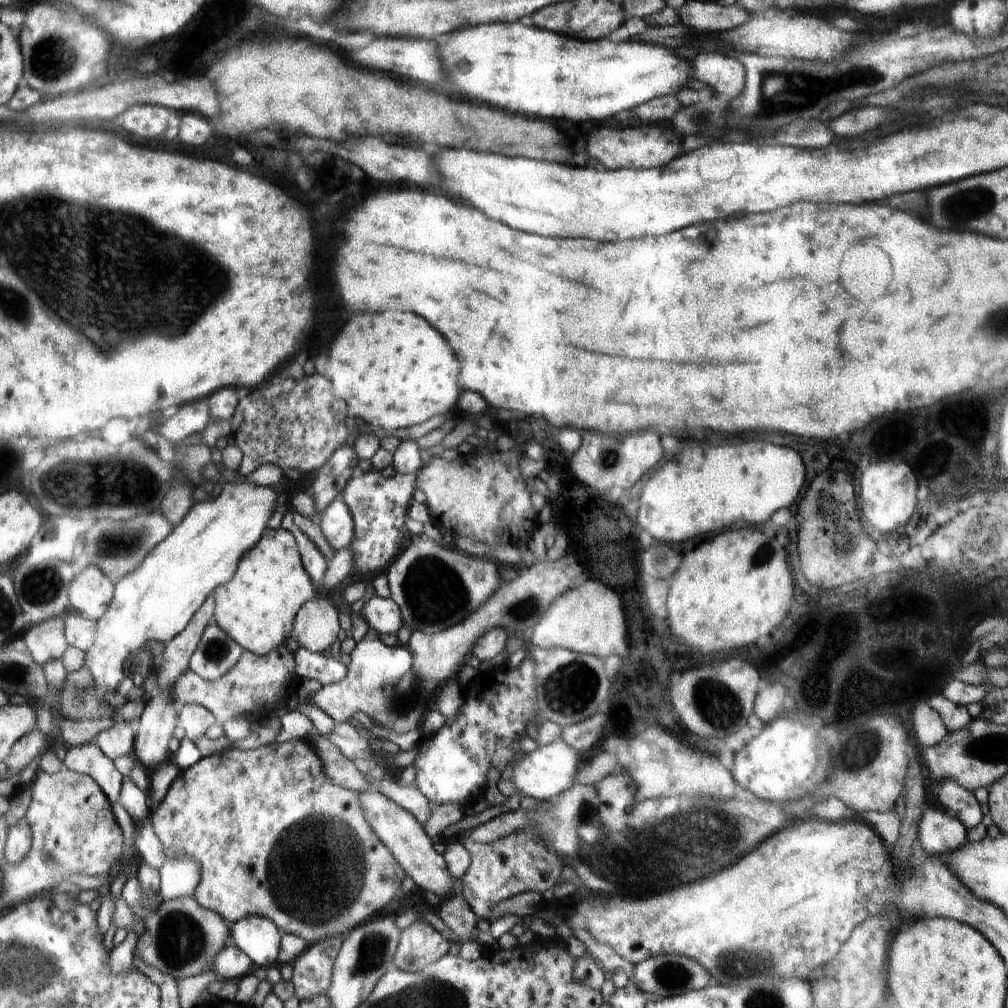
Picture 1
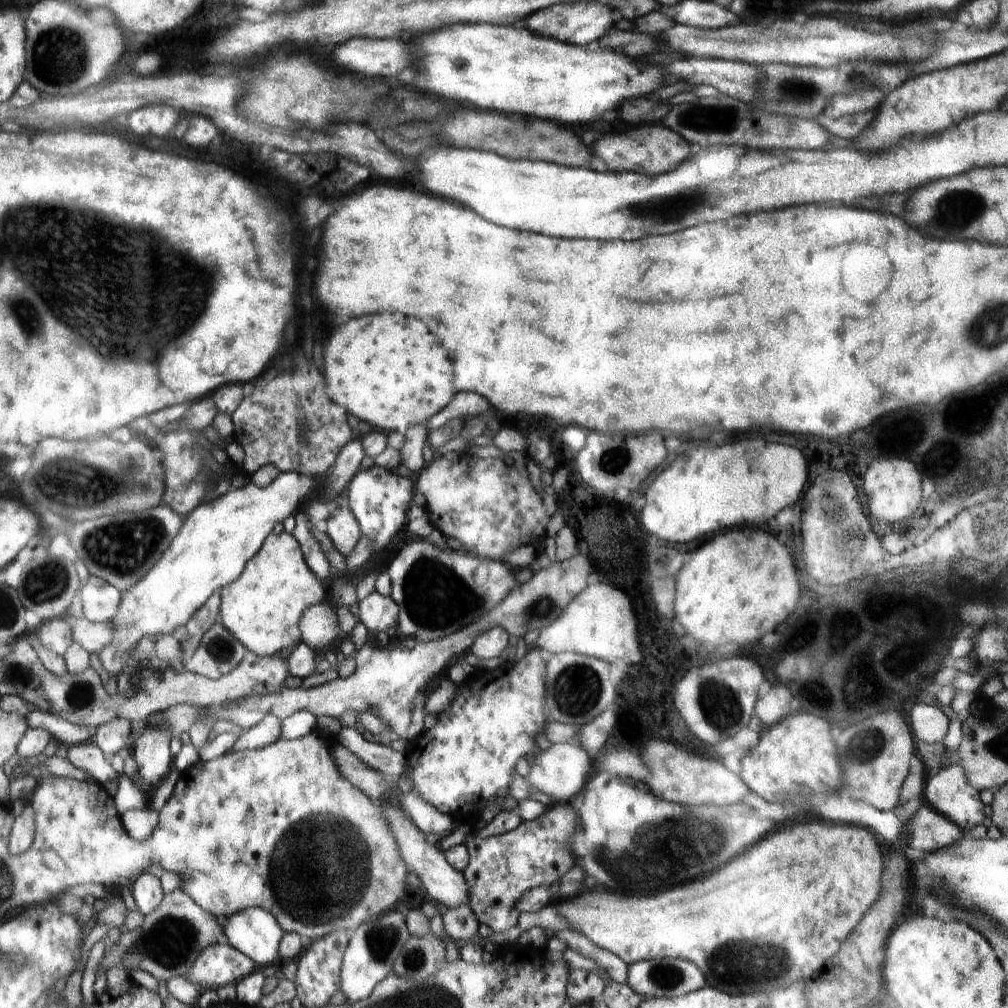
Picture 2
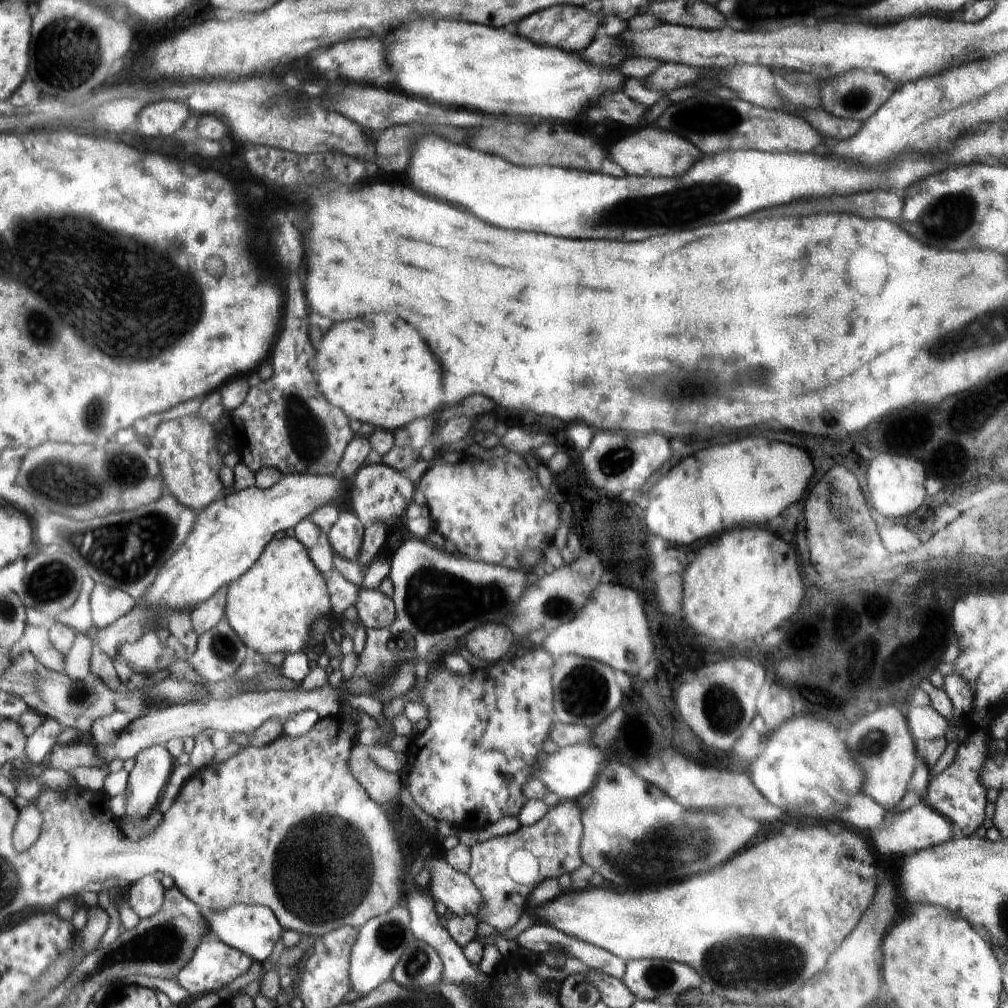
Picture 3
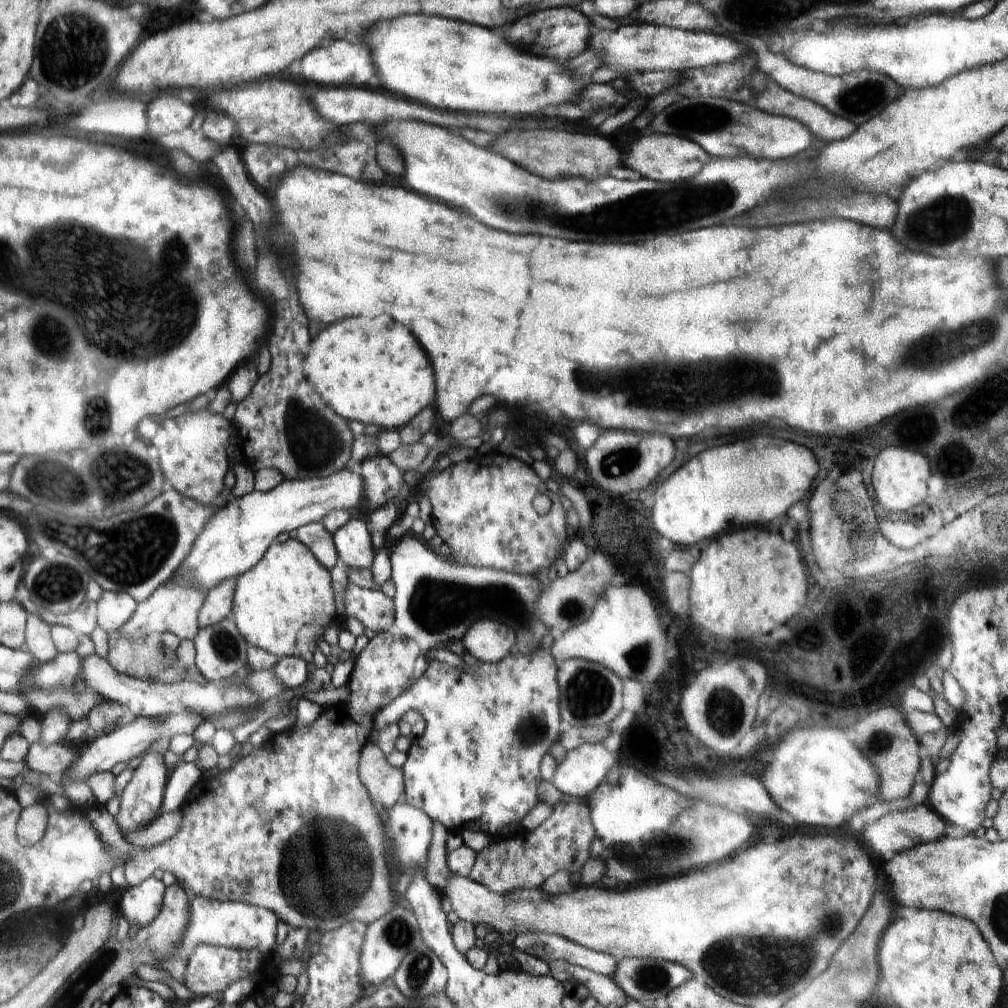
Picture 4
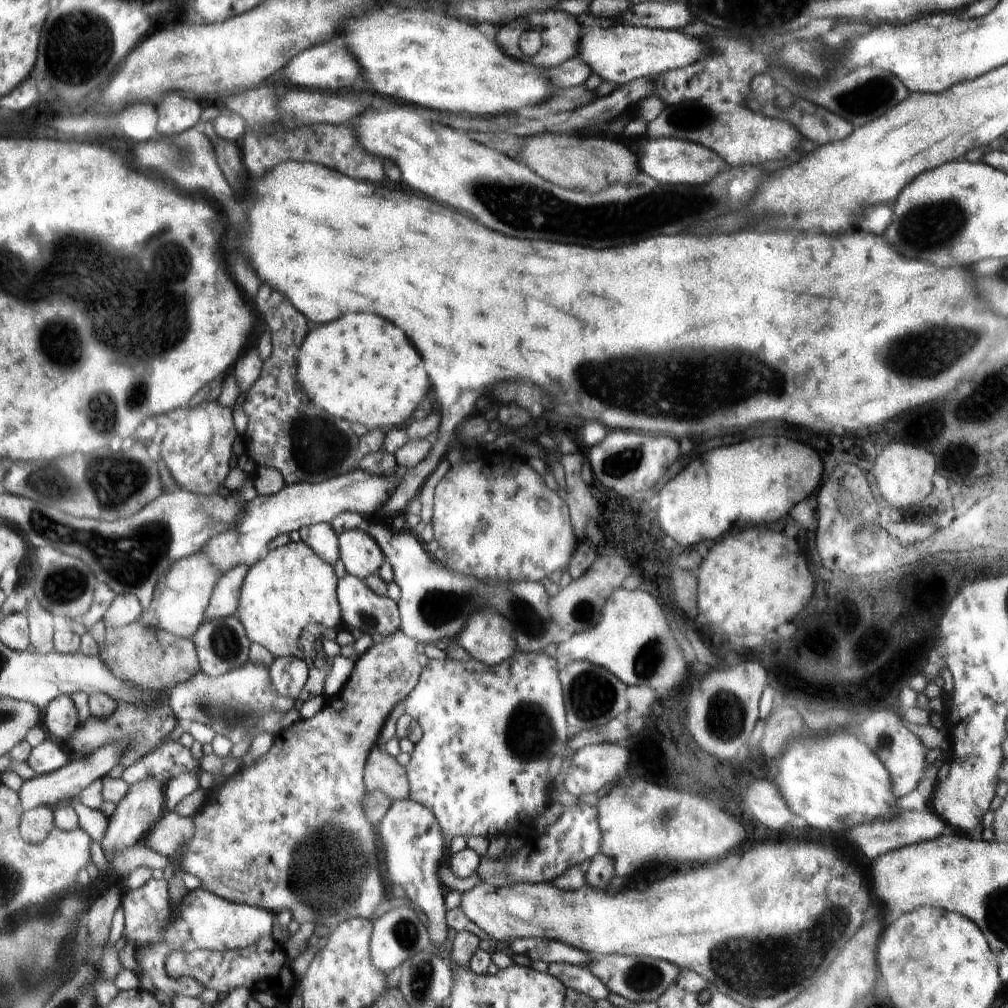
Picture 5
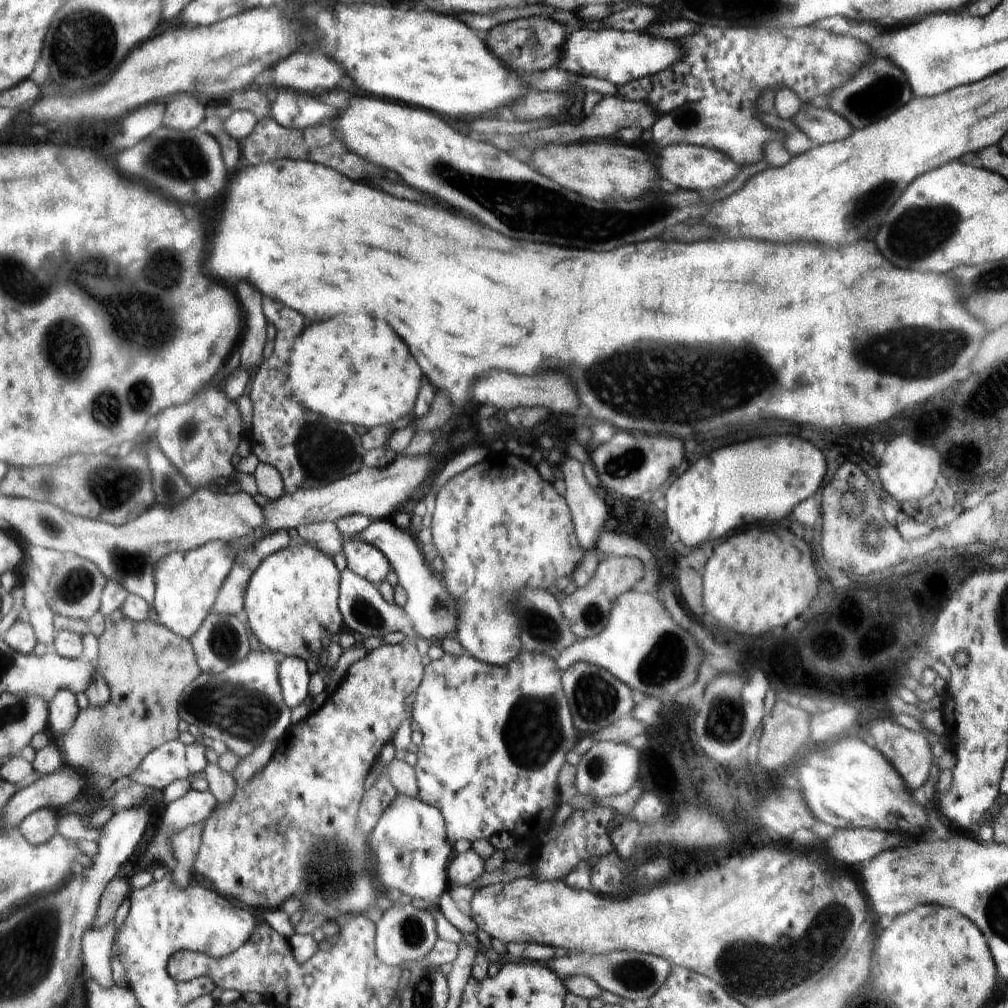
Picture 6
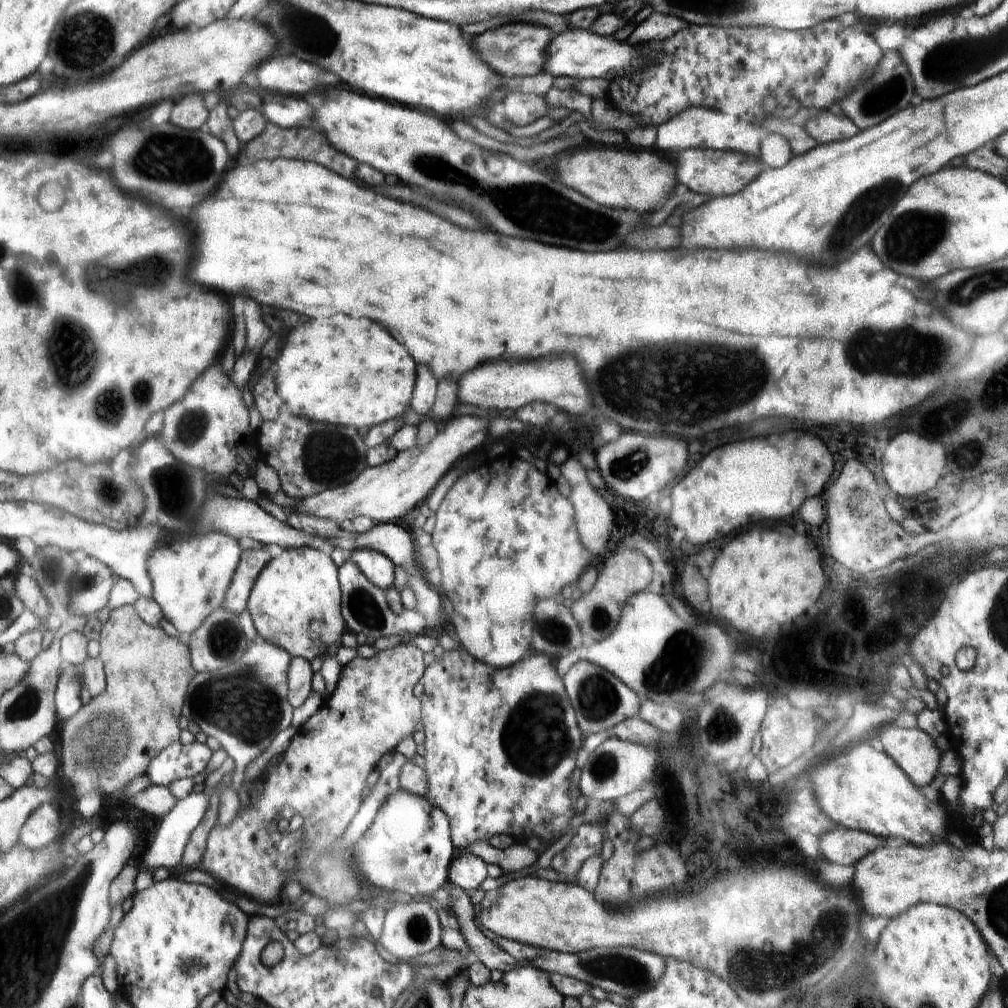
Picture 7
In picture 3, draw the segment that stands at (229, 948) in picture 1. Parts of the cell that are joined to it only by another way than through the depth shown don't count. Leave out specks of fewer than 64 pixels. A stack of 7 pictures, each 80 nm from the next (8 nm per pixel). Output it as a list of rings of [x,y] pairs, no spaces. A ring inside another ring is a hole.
[[[206,933],[200,941],[200,944],[197,944],[197,947],[194,949],[188,964],[179,970],[178,974],[174,976],[174,979],[177,980],[190,995],[199,997],[203,994],[218,992],[221,988],[230,985],[232,980],[247,971],[252,961],[248,955],[233,949],[226,943],[220,942],[220,939],[214,935]]]

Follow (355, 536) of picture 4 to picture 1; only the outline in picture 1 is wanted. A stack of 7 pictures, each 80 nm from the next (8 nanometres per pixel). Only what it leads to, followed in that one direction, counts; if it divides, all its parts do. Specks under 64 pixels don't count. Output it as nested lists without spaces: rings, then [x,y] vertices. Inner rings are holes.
[[[341,497],[334,499],[317,520],[322,532],[335,551],[350,548],[355,541],[355,523],[350,508]]]

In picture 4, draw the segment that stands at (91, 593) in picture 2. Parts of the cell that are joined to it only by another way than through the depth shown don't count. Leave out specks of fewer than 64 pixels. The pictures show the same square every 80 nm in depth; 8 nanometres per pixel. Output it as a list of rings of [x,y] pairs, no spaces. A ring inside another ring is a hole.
[[[104,591],[97,602],[97,624],[107,633],[119,630],[131,619],[137,604],[124,592]]]

